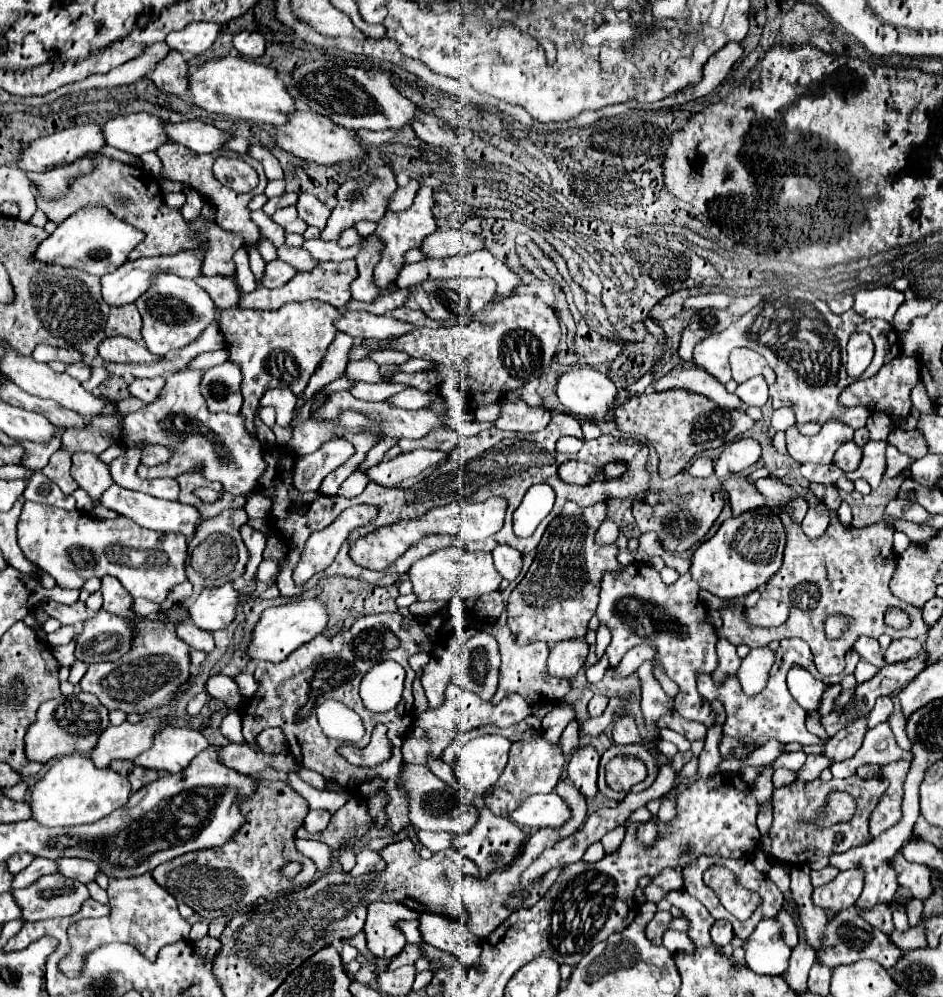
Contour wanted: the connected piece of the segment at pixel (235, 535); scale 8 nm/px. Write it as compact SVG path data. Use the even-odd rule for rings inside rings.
M226 509L221 511L213 519L205 519L197 525L193 539L187 545L187 579L195 587L217 587L231 583L233 579L239 579L245 573L247 565L247 549L241 539L239 529L248 521L248 515L244 509ZM235 547L235 553L233 553Z

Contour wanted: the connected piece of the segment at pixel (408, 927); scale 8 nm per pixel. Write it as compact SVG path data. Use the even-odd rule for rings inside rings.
M397 921L395 927L405 935L409 943L419 943L423 945L423 939L419 937L419 923L417 921Z

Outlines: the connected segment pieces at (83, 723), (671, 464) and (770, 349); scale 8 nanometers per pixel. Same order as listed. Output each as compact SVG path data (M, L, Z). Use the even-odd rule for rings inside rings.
M73 693L73 695L61 695L57 699L45 701L37 711L37 721L31 725L25 737L25 753L31 761L47 763L53 757L63 757L71 753L83 753L87 755L95 741L99 739L99 733L107 729L109 715L107 709L99 703L99 699L91 693Z
M685 389L631 397L615 407L615 423L619 431L629 435L643 435L649 445L655 447L659 457L657 469L663 479L681 473L687 463L703 451L727 445L755 425L755 421L745 413L745 409L723 409L711 399Z
M773 289L771 291L771 309L767 309L767 297L763 297L751 311L747 311L739 321L731 323L725 331L713 333L695 345L693 365L713 375L717 381L727 383L731 379L729 369L729 353L735 347L747 347L761 353L769 367L777 373L775 383L771 385L771 401L773 409L789 407L793 409L797 423L817 421L823 423L831 417L841 419L853 429L861 429L867 423L867 407L843 407L839 403L839 395L845 387L849 387L855 379L845 373L843 351L851 333L866 331L875 345L875 356L867 371L868 377L877 375L877 371L895 359L901 353L899 337L891 323L881 319L863 319L853 313L853 309L843 315L835 315L827 309L827 303L817 299L809 291L799 289ZM829 315L833 319L829 319ZM817 323L817 325L815 325ZM749 325L749 327L745 327Z

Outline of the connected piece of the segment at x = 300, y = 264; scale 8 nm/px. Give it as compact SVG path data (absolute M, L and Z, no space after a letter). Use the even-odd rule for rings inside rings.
M285 243L281 247L277 247L277 257L281 257L281 261L289 263L297 271L307 271L317 265L317 261L313 261L309 253L303 253L301 247L289 247Z

